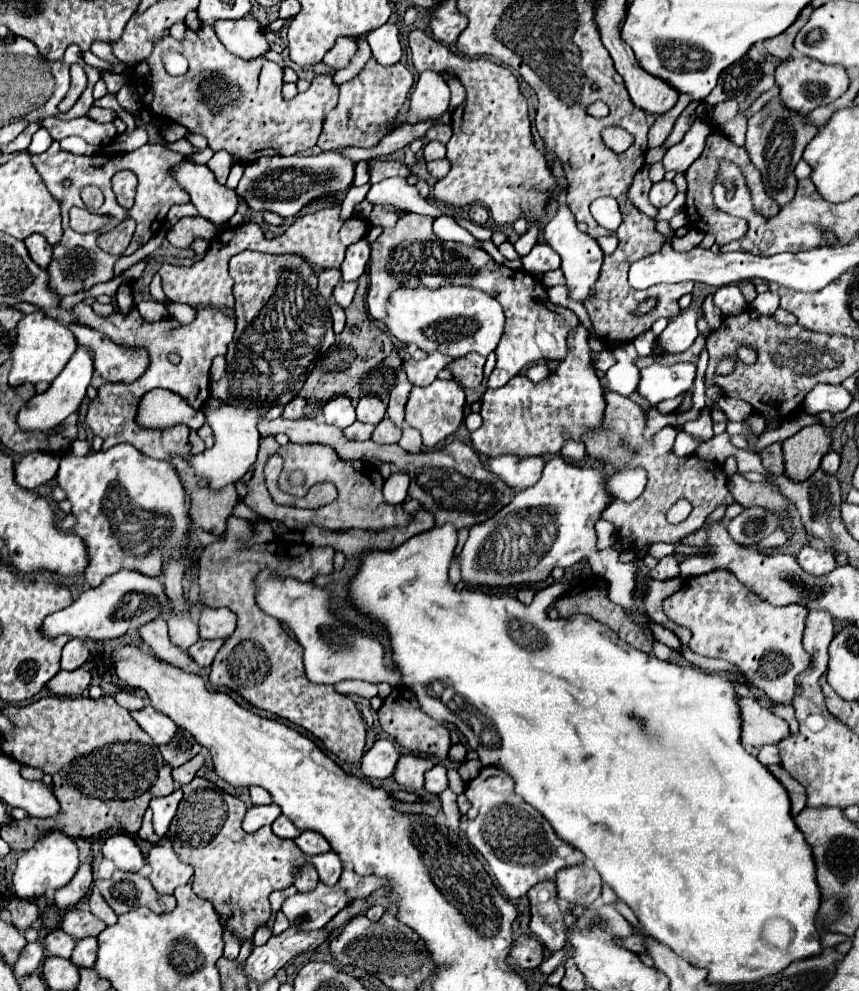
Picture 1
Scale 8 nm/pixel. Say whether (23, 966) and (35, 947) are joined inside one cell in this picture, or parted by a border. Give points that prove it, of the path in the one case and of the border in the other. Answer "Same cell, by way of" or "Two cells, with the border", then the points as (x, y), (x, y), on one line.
Same cell, by way of (34, 959)

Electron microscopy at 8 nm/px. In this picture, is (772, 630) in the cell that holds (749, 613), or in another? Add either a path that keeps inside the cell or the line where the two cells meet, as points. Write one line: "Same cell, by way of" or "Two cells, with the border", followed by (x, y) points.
Same cell, by way of (760, 638)

